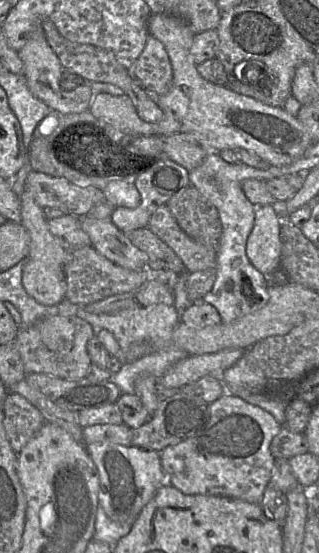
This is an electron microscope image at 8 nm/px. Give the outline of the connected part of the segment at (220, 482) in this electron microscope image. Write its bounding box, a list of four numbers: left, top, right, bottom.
[159,391,281,504]

